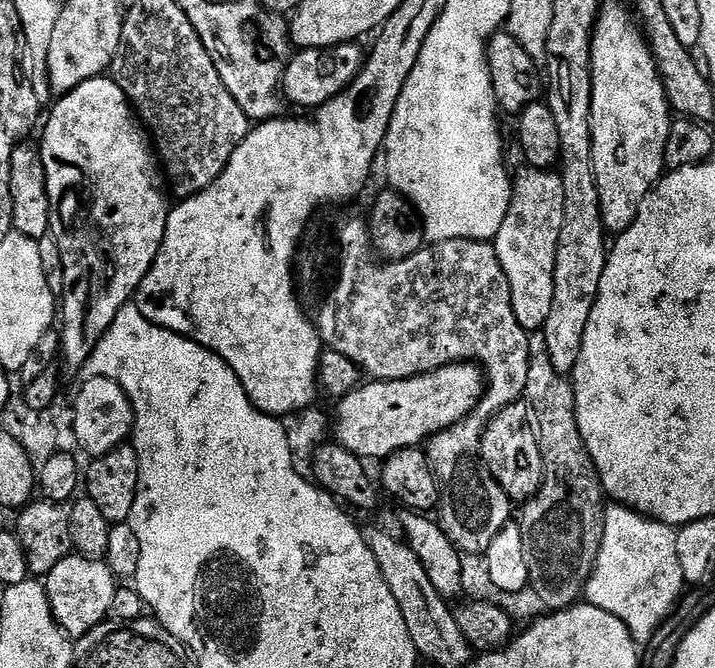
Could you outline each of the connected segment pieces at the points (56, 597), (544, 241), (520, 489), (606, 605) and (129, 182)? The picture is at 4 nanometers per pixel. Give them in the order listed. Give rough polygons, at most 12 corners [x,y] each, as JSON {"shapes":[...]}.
{"shapes":[[[73,554],[50,570],[61,632],[108,620],[118,581],[103,559]],[[555,171],[512,181],[494,243],[518,326],[536,334],[554,306],[564,221]],[[527,404],[489,420],[480,458],[509,500],[527,502],[544,463]],[[605,507],[587,603],[652,644],[685,591],[673,525]],[[107,75],[38,140],[76,374],[133,299],[170,203]]]}

